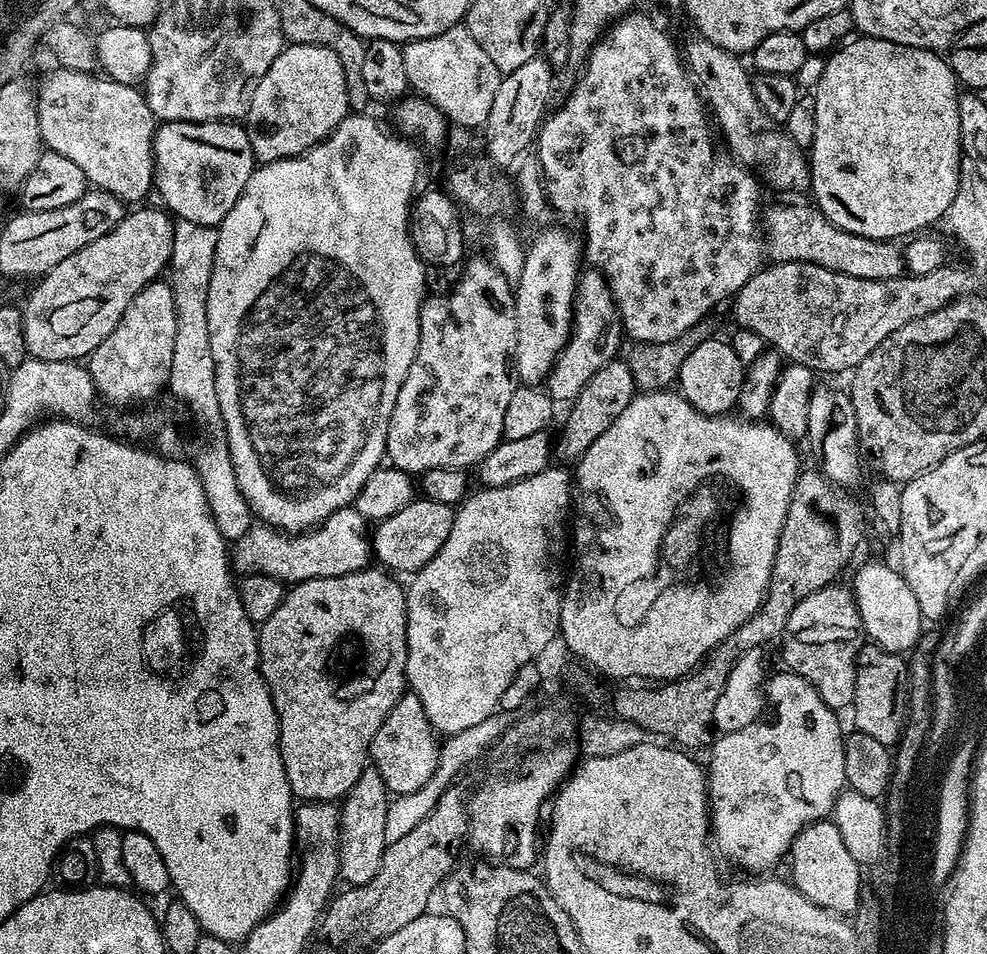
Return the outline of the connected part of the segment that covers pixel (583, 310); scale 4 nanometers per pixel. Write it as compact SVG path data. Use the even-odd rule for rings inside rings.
M595 270L581 271L576 281L576 301L572 304L572 332L566 346L558 354L546 381L546 391L553 401L571 402L577 394L602 370L602 366L617 359L622 341L620 315L612 297L612 291L604 275Z

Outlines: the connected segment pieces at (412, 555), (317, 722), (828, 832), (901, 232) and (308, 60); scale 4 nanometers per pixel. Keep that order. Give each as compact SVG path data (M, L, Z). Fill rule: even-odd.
M413 498L406 506L402 506L402 510L375 525L370 536L375 559L380 559L379 563L393 573L415 574L422 566L426 566L426 562L430 562L430 558L434 558L434 554L438 554L438 550L442 550L442 542L446 542L455 517L453 505L427 498Z
M375 567L291 585L282 606L258 628L260 673L278 714L286 778L293 797L300 802L336 802L348 795L362 770L369 767L368 747L378 726L386 722L386 714L406 692L406 588L395 575Z
M831 819L809 824L793 838L791 860L791 883L803 896L810 898L810 902L822 906L827 912L852 908L852 900L856 900L856 884L862 879L862 868L850 858L850 850L846 850L846 842L842 842L842 834L838 834L838 826Z
M861 35L859 38L849 39L839 45L827 57L824 69L816 80L814 91L814 119L818 122L818 130L814 130L814 142L810 149L810 165L812 182L810 196L813 196L815 207L834 226L846 230L855 236L870 238L871 240L887 240L900 242L913 234L923 233L931 224L936 224L945 219L950 210L950 202L954 202L954 194L958 194L960 181L960 123L958 122L958 102L962 92L958 87L956 76L952 72L952 65L944 60L939 51L931 48L915 48L902 46L898 42L890 42L882 38Z
M288 44L252 90L246 127L260 164L301 156L323 142L348 117L346 70L334 50L313 44Z

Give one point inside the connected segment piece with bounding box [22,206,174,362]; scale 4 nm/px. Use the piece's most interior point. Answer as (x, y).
(75, 304)

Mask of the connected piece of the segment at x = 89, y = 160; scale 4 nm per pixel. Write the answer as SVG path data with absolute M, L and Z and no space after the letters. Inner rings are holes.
M57 67L36 92L38 126L43 147L49 152L57 152L70 162L76 163L86 174L93 189L108 191L120 201L140 200L154 188L156 167L152 161L152 139L156 136L158 121L150 110L143 91L139 87L114 82L103 74L75 72L72 69Z

